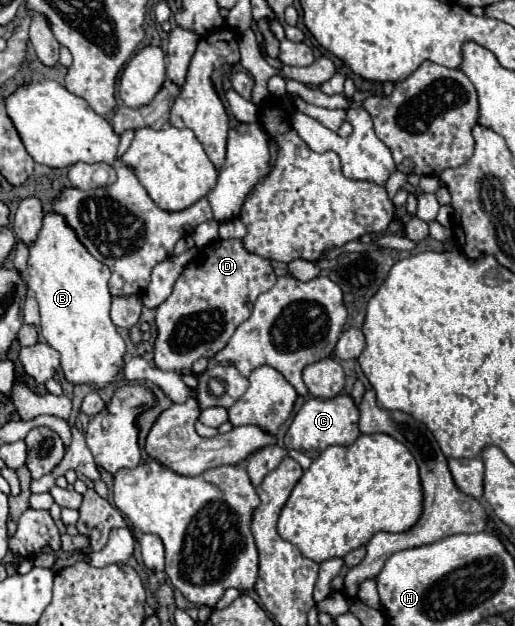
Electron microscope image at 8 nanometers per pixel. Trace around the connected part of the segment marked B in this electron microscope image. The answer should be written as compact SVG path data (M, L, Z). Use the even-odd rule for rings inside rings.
M45 213L41 233L33 247L29 247L27 273L27 287L33 291L41 311L41 335L61 353L65 379L73 385L105 389L125 363L125 341L109 317L109 269L85 251L73 229L65 227L61 215Z

